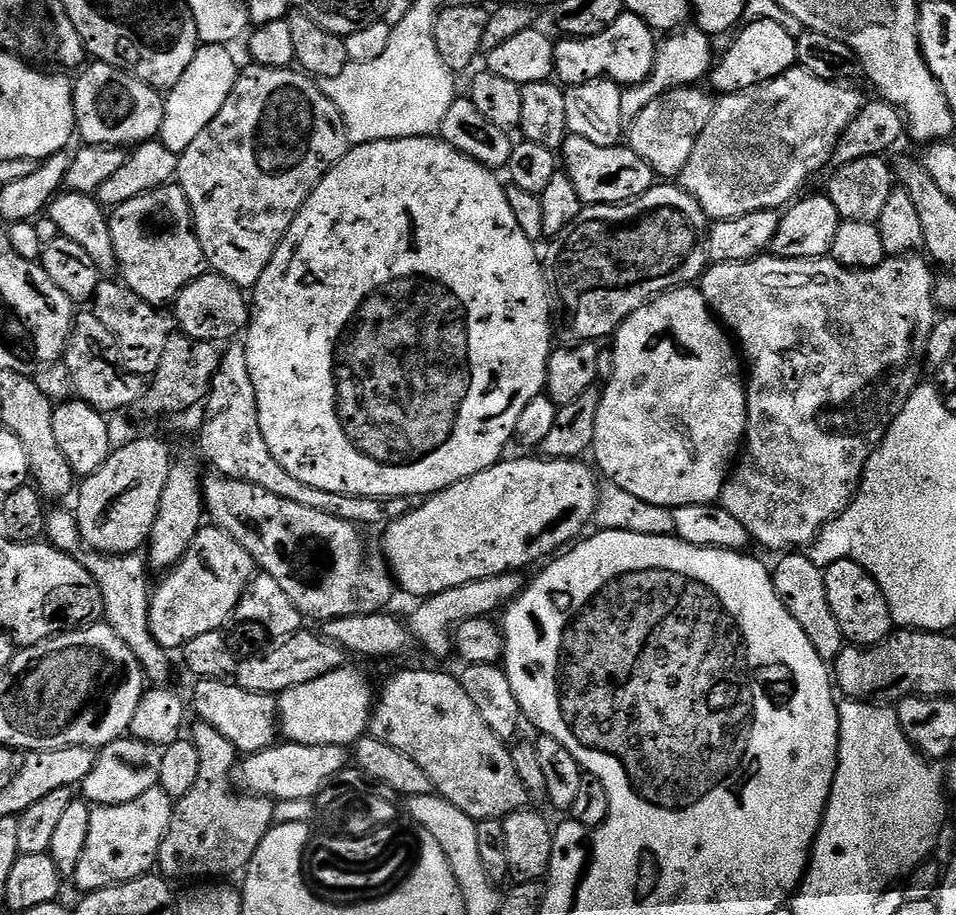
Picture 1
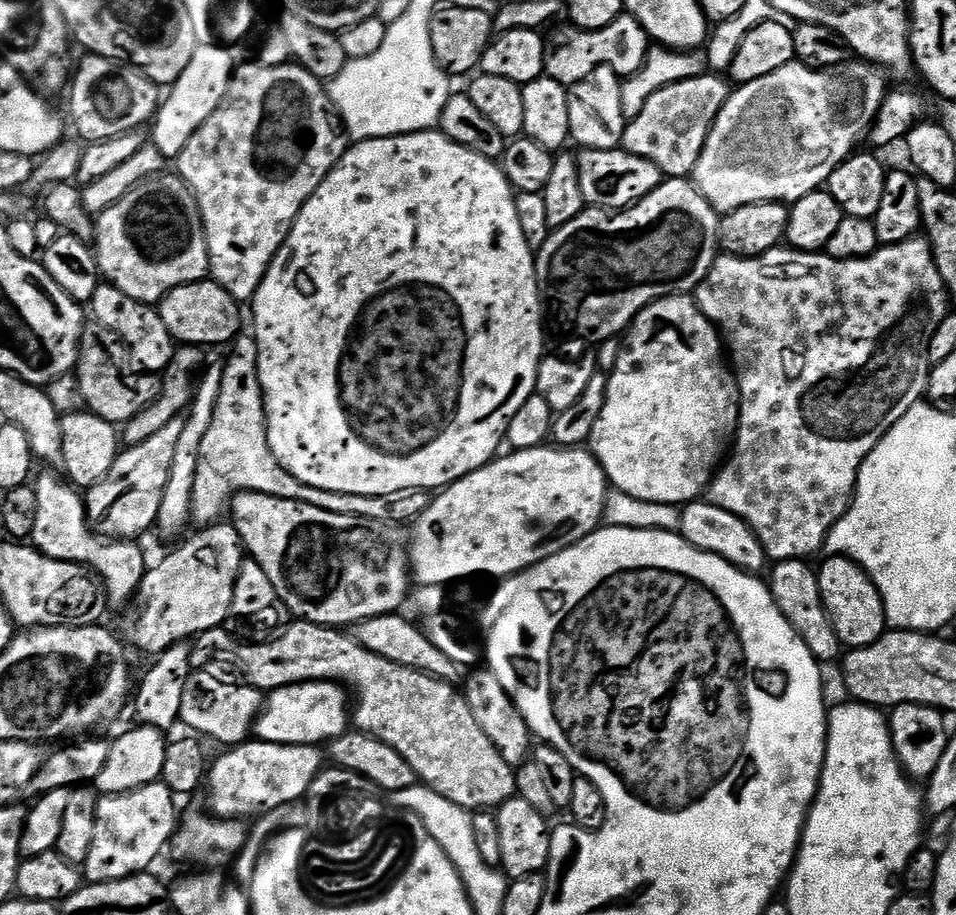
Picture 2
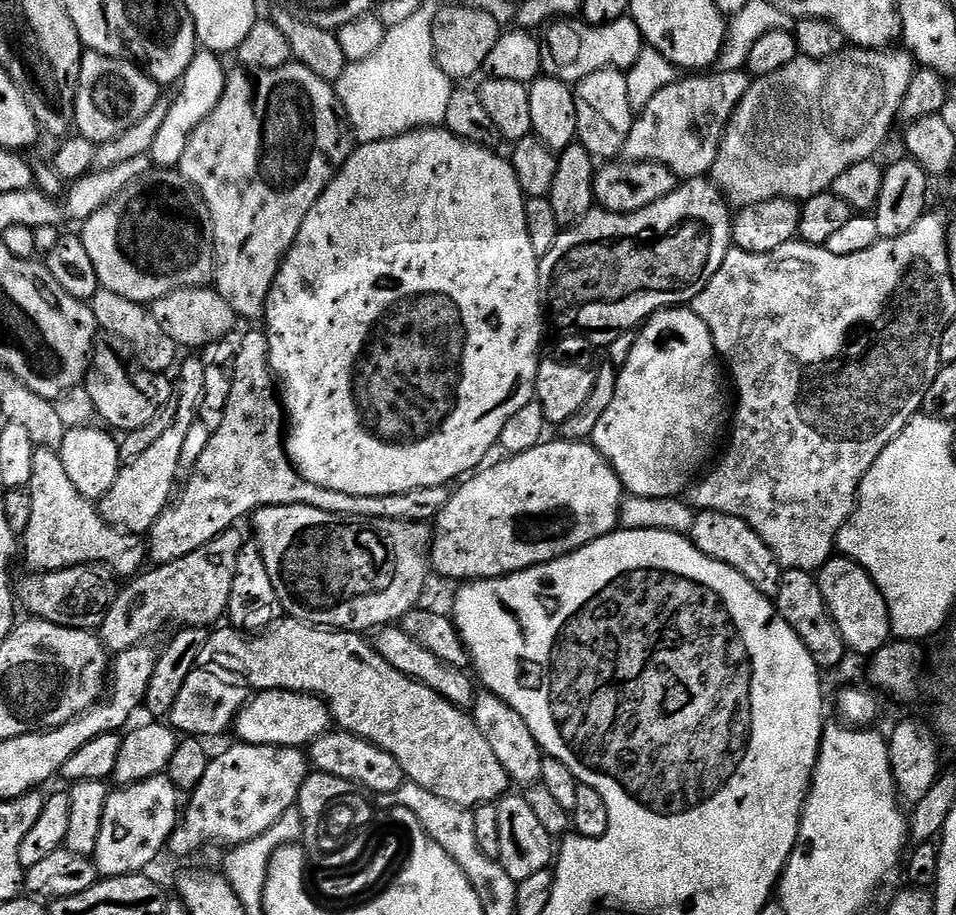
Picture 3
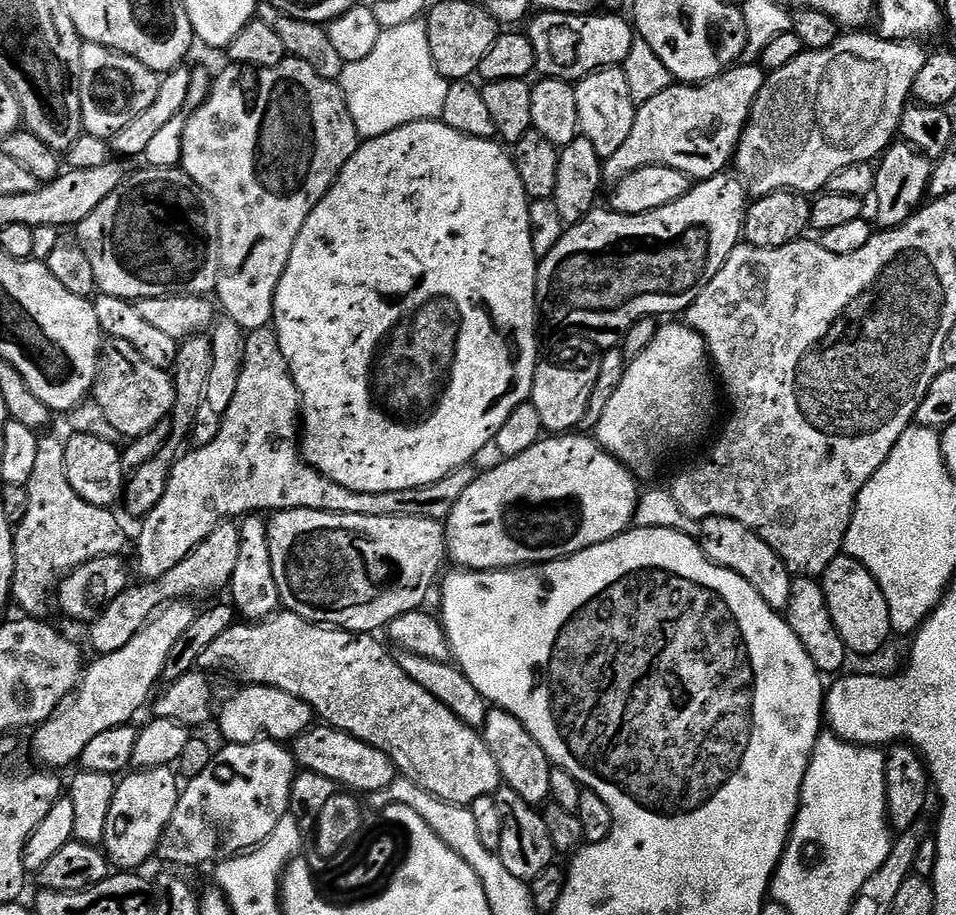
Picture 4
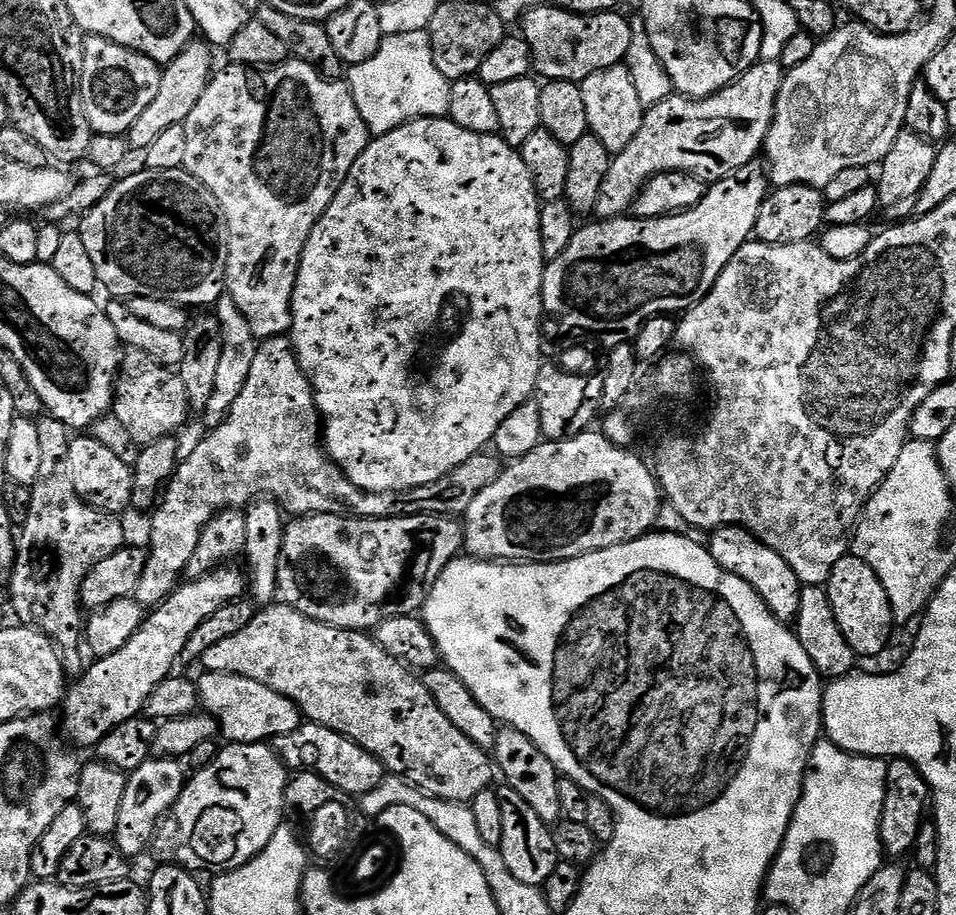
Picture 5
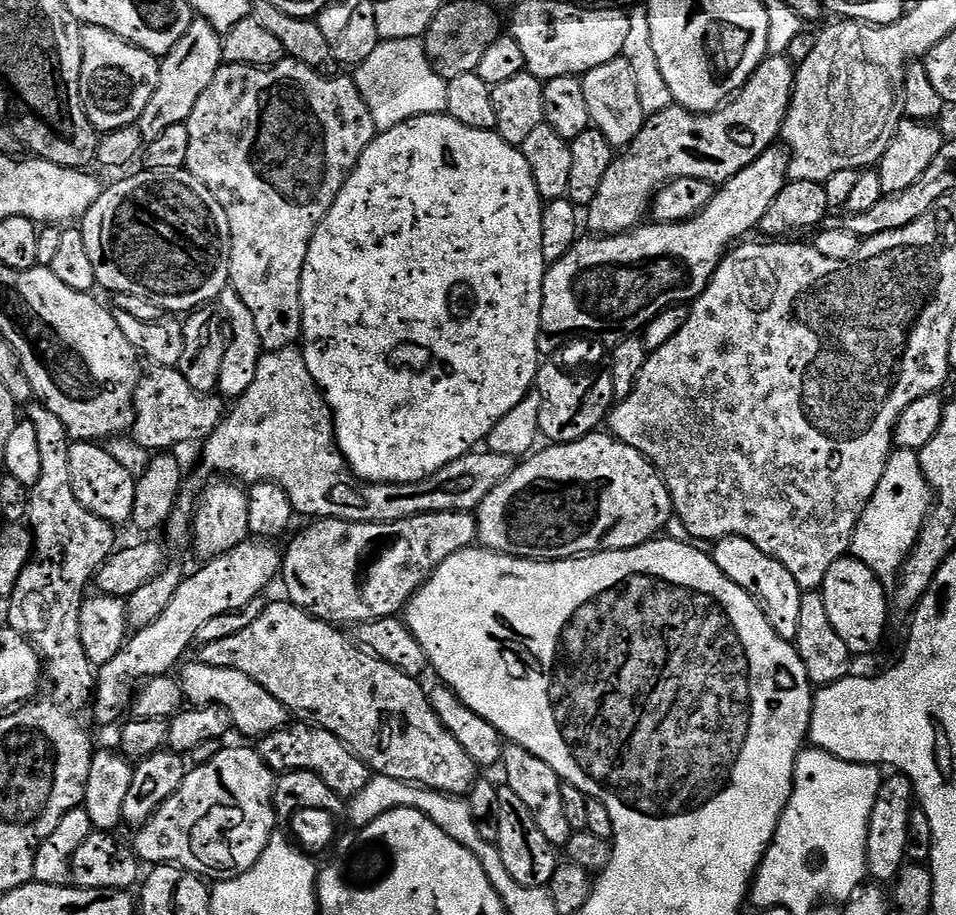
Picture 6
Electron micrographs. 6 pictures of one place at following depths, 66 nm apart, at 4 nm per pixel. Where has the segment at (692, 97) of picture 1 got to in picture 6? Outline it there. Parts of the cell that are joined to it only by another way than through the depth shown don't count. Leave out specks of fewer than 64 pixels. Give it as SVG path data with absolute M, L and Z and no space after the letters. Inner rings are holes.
M769 55L740 88L738 95L715 111L695 113L673 104L649 117L634 142L613 159L594 201L586 206L587 231L603 236L632 231L645 219L650 197L663 185L665 187L673 180L700 180L722 186L734 174L752 165L779 139L794 80L792 62L783 55Z

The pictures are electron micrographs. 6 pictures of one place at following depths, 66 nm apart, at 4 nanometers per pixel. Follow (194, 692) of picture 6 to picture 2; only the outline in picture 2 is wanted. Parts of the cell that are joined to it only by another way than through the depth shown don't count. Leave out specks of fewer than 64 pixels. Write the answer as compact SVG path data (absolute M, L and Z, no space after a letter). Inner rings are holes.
M330 680L287 684L267 693L264 707L254 725L255 739L271 744L311 744L324 746L350 728L350 696Z

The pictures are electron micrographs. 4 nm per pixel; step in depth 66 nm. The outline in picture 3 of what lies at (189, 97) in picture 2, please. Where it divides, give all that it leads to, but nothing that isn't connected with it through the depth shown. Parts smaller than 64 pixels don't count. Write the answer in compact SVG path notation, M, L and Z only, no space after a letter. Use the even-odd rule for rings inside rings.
M207 50L197 51L196 57L190 62L183 80L179 81L180 93L174 96L170 106L170 114L166 114L166 122L162 122L162 130L154 138L154 146L150 153L150 160L157 169L172 170L182 162L182 154L186 154L186 142L190 142L190 134L202 123L218 106L224 93L226 67L219 55Z

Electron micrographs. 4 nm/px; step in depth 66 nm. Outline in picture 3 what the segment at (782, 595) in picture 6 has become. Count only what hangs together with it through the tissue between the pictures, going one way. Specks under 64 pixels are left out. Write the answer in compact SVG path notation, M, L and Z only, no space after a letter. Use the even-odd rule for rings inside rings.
M697 511L690 539L692 545L702 550L702 554L738 570L738 574L742 574L742 578L749 580L764 596L775 598L778 594L782 571L780 563L774 558L770 546L766 546L766 542L762 542L762 538L754 534L751 526L742 522L742 518L721 512Z

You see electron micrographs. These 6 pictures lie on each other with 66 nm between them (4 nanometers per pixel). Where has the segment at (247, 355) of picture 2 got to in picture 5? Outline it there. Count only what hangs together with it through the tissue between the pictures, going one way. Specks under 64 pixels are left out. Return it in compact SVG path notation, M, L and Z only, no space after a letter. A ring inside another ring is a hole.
M287 335L275 336L269 340L262 340L257 343L256 353L254 354L254 362L250 365L250 374L246 378L246 387L242 389L242 394L238 394L238 398L234 398L234 406L230 406L228 416L224 421L214 429L207 433L205 440L200 440L192 448L192 453L185 455L183 459L176 465L176 473L172 475L172 479L168 481L163 489L162 495L159 497L158 503L151 513L152 525L148 528L148 544L146 543L146 555L144 558L144 569L142 570L142 578L136 587L134 598L144 607L145 610L152 610L159 605L172 592L176 591L181 583L182 577L187 573L188 563L194 554L194 550L198 547L198 538L202 538L202 530L213 520L219 512L227 512L229 508L243 509L257 498L271 498L284 509L289 517L299 518L301 516L321 516L322 514L330 514L331 516L355 516L366 520L393 520L394 518L402 518L403 516L451 516L459 517L468 509L472 497L474 495L474 487L472 488L472 467L471 463L458 466L454 470L450 470L450 474L446 474L442 478L438 478L438 482L430 482L426 486L414 486L410 490L402 490L401 492L367 492L358 486L354 486L354 482L350 482L350 478L346 478L346 474L339 466L334 463L327 454L322 443L322 417L320 411L316 408L316 396L312 392L312 384L308 380L308 376L302 370L302 366L298 362L296 352L292 348L292 341Z

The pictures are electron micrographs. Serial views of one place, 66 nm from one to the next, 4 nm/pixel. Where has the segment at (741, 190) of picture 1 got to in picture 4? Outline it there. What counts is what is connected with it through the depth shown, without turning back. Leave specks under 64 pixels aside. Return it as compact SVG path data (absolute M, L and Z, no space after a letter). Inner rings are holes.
M852 30L847 34L840 34L828 49L805 50L798 58L794 58L794 62L790 62L778 71L771 73L765 79L761 92L758 93L756 101L753 103L752 115L748 117L748 123L735 152L734 168L736 166L736 169L734 172L746 185L747 191L756 198L771 192L816 194L827 189L830 178L834 178L834 174L838 174L838 170L846 170L846 166L854 166L855 164L867 164L887 152L893 141L897 139L900 119L912 96L912 83L918 78L922 66L927 64L930 59L929 53L927 51L924 53L922 45L923 43L911 40L884 40L868 30Z

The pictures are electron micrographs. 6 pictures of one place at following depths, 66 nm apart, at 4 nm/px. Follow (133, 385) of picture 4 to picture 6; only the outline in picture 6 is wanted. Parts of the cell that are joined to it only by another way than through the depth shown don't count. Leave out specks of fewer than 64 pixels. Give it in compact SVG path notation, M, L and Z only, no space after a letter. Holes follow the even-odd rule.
M156 368L149 376L141 375L136 381L134 409L130 436L152 454L176 450L179 444L188 444L191 440L207 440L226 415L225 401L216 394L196 392L182 378L179 368Z

